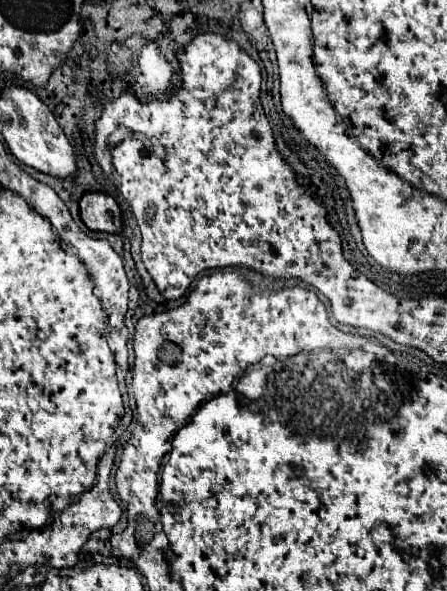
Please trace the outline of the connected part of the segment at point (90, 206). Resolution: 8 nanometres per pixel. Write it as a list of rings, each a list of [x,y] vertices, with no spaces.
[[[85,193],[81,203],[81,219],[91,231],[103,231],[103,233],[123,233],[123,215],[119,209],[119,203],[107,195],[107,193]]]

